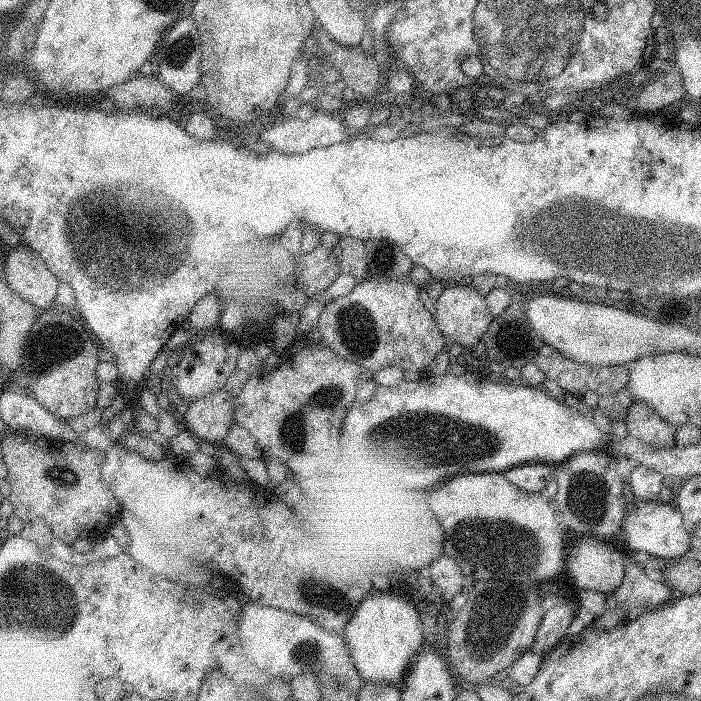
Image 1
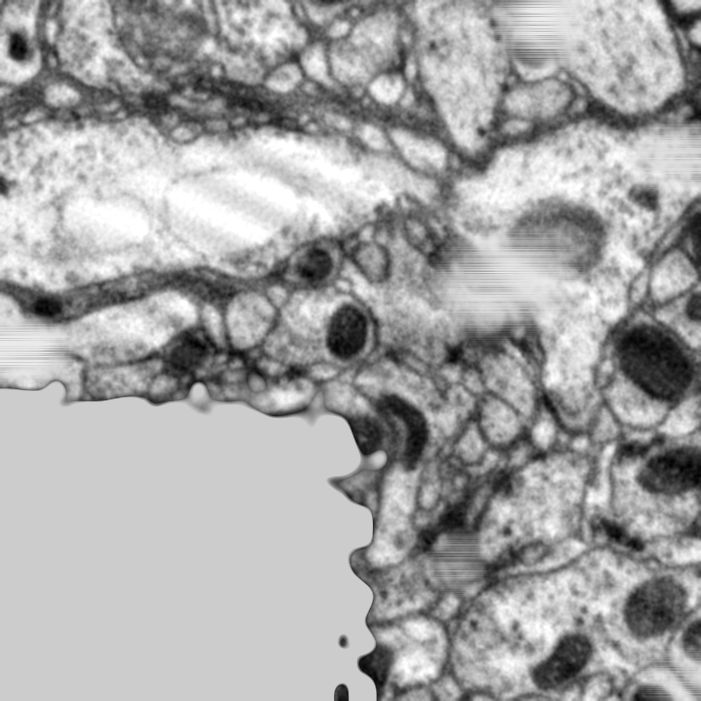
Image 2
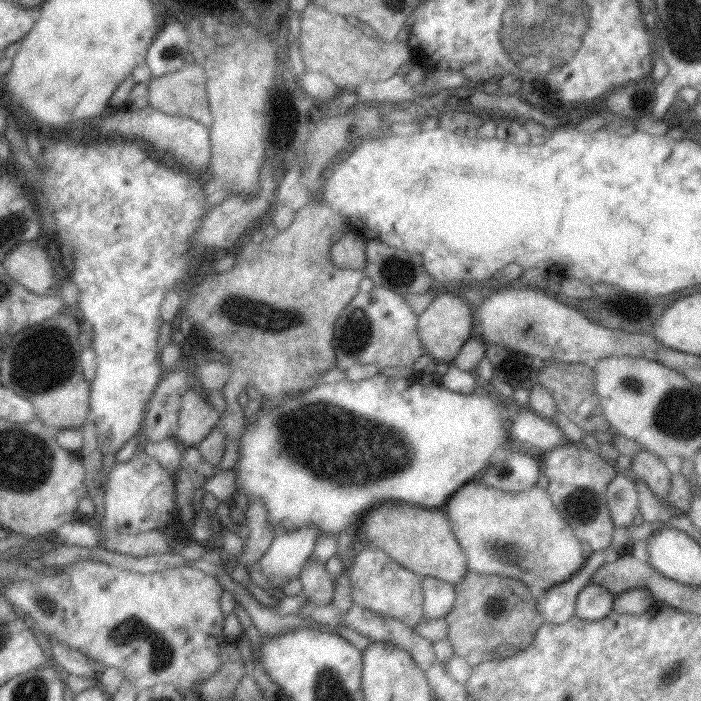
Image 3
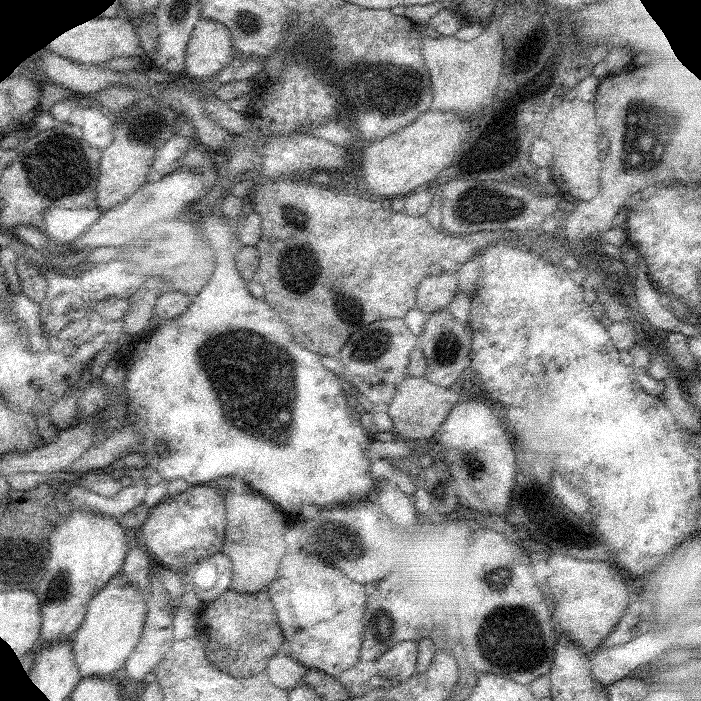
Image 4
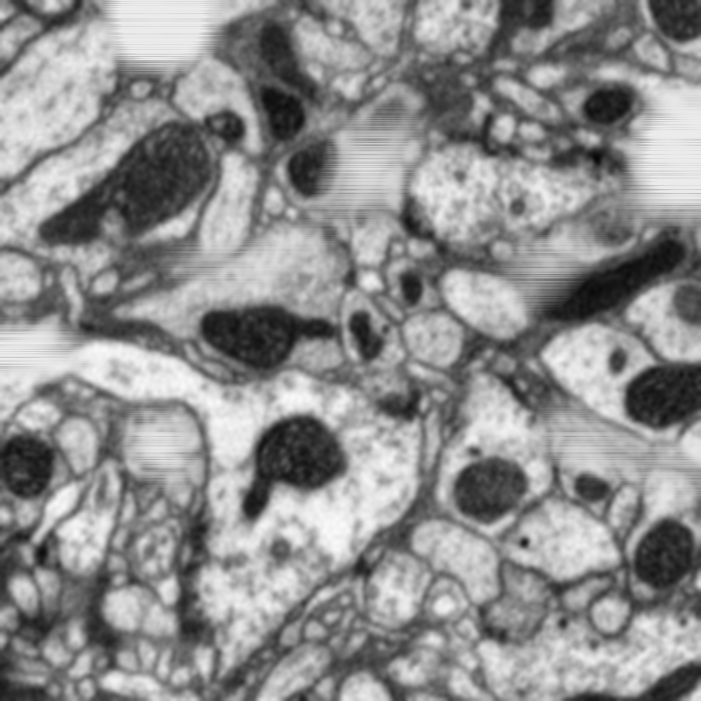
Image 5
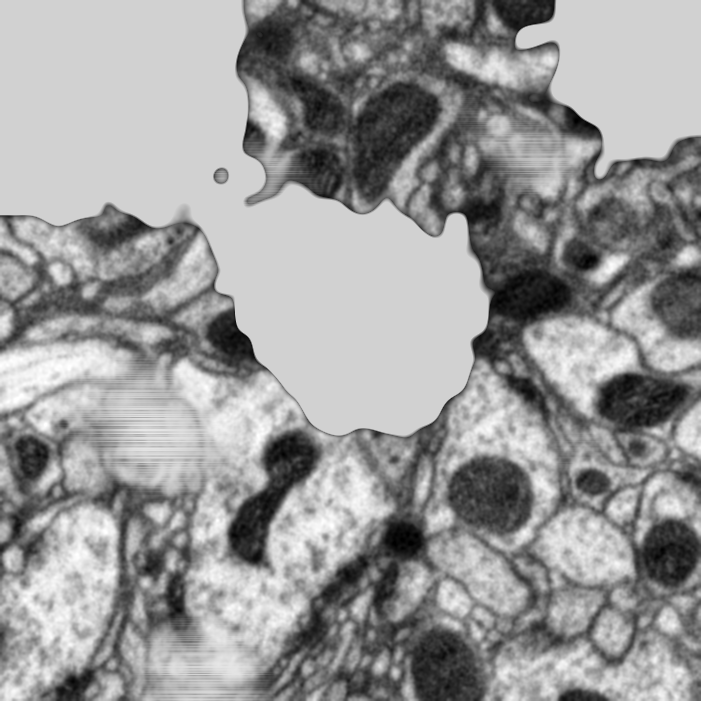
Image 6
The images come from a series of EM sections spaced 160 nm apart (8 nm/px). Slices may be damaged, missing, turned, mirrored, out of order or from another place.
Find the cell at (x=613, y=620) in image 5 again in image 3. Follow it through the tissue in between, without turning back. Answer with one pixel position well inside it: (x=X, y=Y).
(x=594, y=601)

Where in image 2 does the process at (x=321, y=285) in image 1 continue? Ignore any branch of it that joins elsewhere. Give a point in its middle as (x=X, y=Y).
(x=374, y=260)

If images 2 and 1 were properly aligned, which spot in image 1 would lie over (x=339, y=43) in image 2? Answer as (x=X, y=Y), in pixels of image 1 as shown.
(x=361, y=43)

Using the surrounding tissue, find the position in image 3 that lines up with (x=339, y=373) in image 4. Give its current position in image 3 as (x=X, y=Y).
(x=360, y=373)

